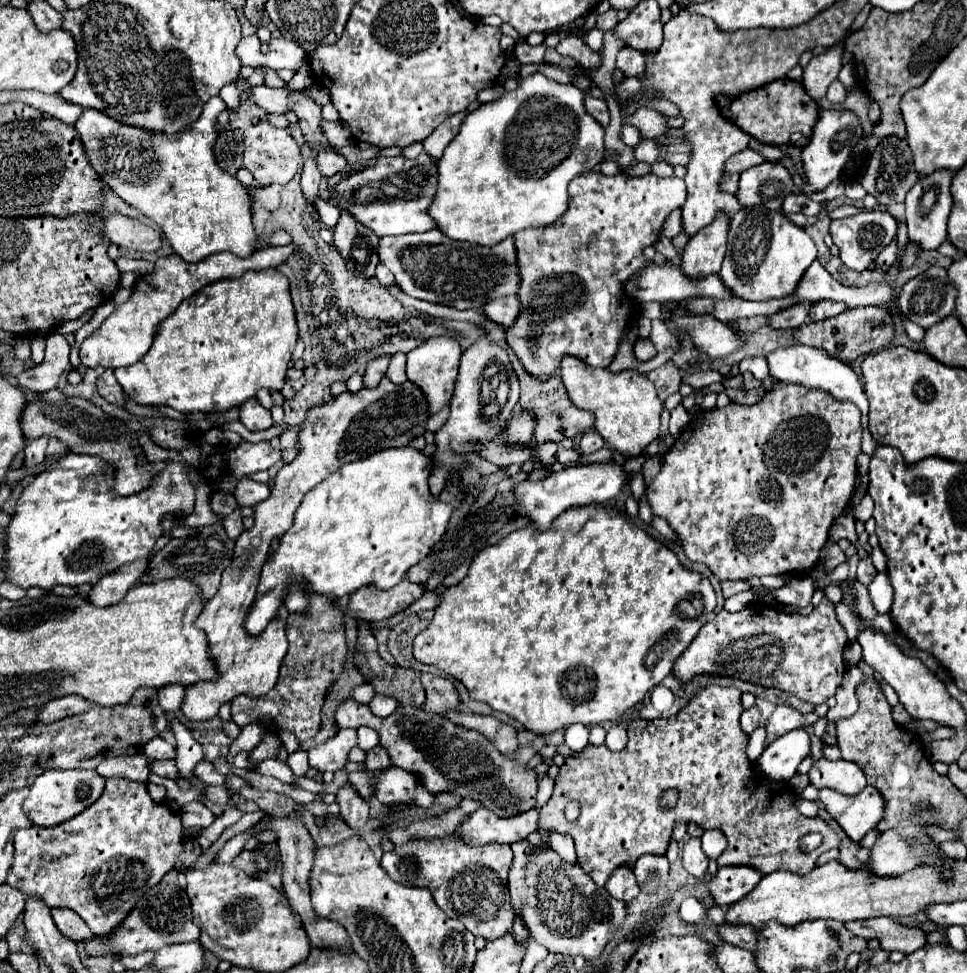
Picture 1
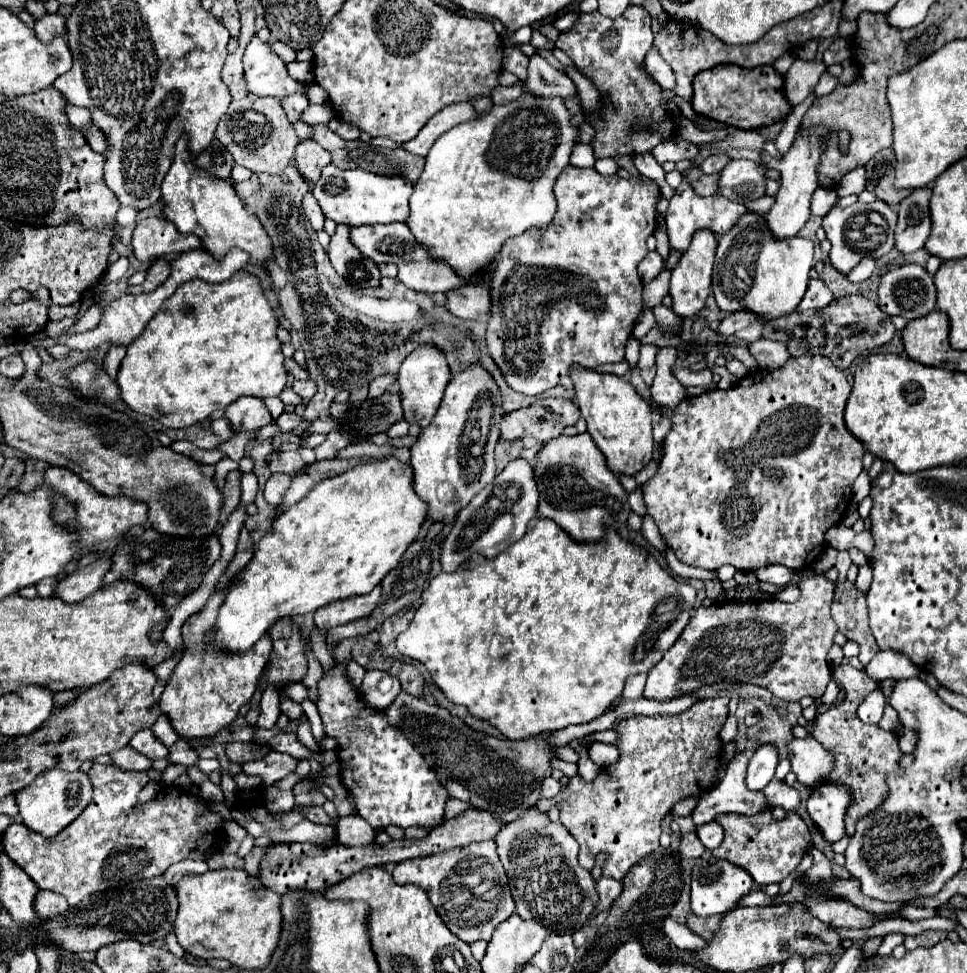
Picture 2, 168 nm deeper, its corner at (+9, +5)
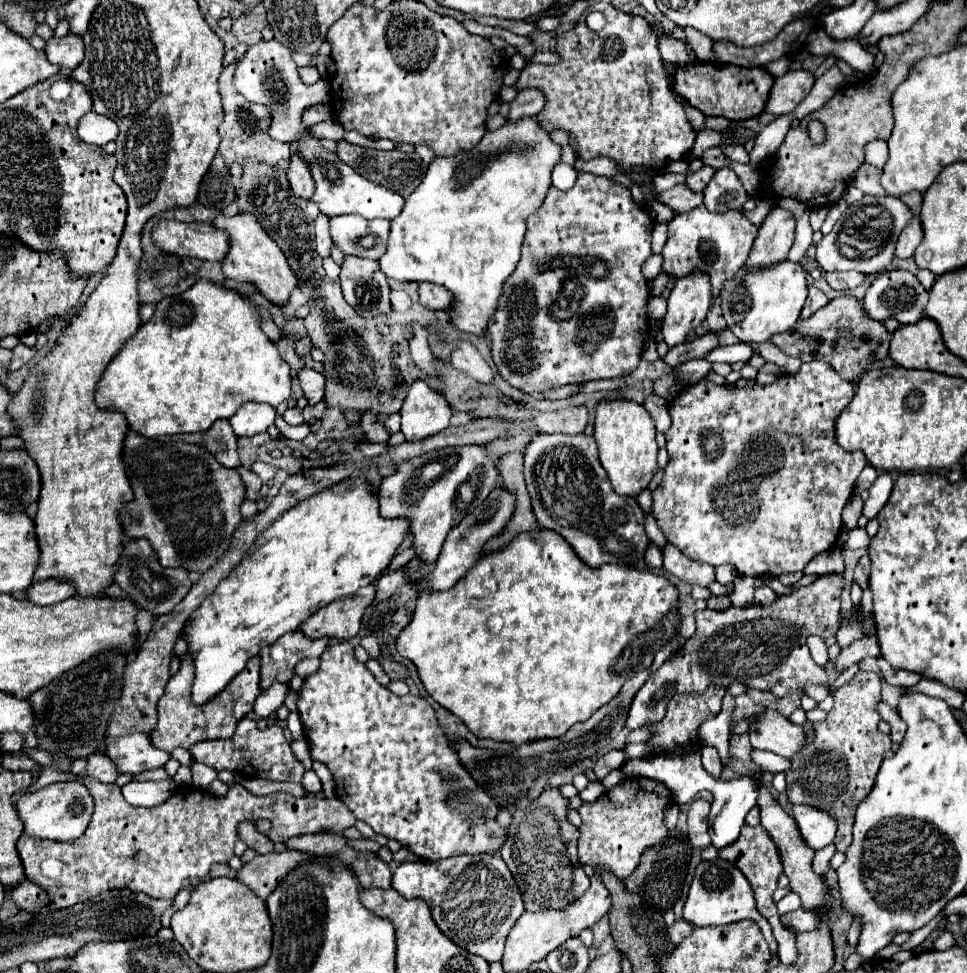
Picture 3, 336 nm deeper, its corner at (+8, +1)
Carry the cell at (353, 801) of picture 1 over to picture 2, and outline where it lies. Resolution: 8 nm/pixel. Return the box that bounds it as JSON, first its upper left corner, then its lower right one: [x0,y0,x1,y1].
[335,813,375,845]

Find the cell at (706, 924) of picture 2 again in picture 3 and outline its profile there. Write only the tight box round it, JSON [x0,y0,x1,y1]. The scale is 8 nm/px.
[668,919,692,945]

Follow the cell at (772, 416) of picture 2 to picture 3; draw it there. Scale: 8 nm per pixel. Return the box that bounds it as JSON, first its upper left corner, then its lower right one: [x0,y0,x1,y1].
[652,361,866,577]

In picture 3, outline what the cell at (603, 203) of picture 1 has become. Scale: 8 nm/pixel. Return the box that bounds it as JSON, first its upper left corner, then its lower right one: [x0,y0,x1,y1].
[490,171,654,393]

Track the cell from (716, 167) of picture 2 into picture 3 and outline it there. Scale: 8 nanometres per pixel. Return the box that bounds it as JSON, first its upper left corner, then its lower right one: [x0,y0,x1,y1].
[686,165,716,191]

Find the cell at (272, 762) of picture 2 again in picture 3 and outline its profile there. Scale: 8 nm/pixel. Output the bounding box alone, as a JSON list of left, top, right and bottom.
[18,781,356,907]

